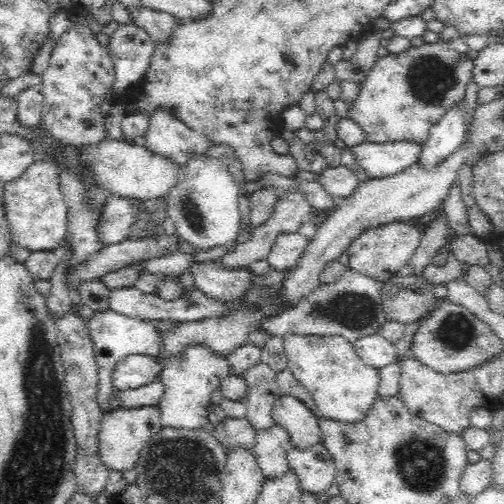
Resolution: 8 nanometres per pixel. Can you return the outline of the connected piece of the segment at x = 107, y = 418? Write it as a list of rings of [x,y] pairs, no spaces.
[[[159,405],[141,406],[133,409],[116,408],[104,413],[99,432],[102,461],[108,469],[124,471],[136,467],[140,451],[146,446],[149,438],[164,428],[162,411]]]

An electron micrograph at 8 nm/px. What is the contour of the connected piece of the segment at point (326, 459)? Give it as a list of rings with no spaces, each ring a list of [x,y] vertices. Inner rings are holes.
[[[321,442],[306,448],[293,447],[288,451],[288,463],[298,475],[302,491],[312,495],[326,492],[338,474],[332,454]]]

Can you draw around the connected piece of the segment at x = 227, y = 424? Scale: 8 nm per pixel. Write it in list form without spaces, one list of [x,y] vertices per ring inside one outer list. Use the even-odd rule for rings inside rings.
[[[245,416],[242,418],[230,418],[212,430],[217,435],[218,440],[225,448],[234,447],[235,443],[250,449],[255,448],[255,436],[257,430],[255,426]]]

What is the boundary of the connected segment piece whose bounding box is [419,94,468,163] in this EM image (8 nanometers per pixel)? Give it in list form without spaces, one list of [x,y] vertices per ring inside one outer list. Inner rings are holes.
[[[464,96],[460,98],[442,116],[442,119],[430,129],[428,138],[419,160],[426,163],[438,162],[458,148],[466,134],[466,114],[468,106]]]

